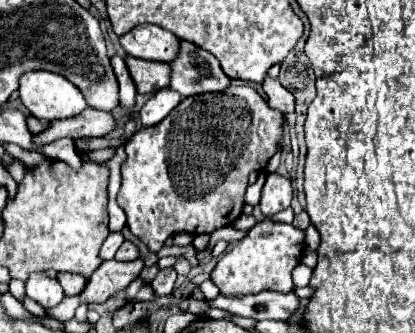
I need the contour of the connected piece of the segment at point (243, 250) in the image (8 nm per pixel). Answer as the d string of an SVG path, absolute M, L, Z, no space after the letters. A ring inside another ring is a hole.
M270 220L258 222L246 238L234 244L224 256L218 258L218 264L212 270L212 282L220 288L226 296L242 296L244 292L290 292L292 284L292 270L300 264L304 252L304 232L294 228L292 224L276 224Z

